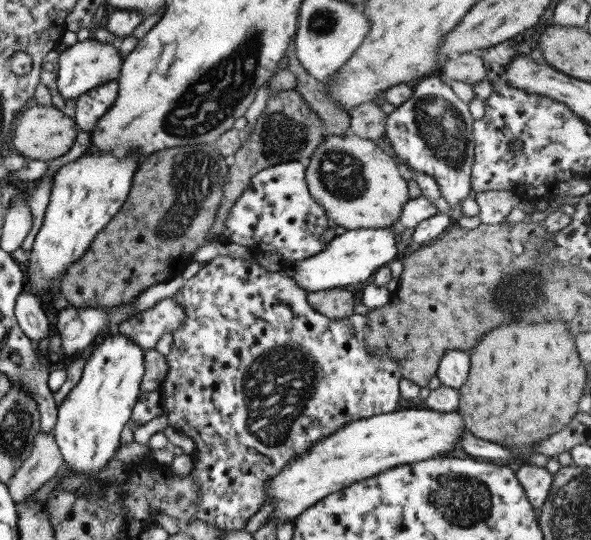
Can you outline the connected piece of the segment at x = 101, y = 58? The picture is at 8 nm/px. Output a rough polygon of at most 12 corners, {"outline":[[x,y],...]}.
{"outline":[[92,37],[58,54],[56,90],[75,100],[117,79],[117,46]]}

